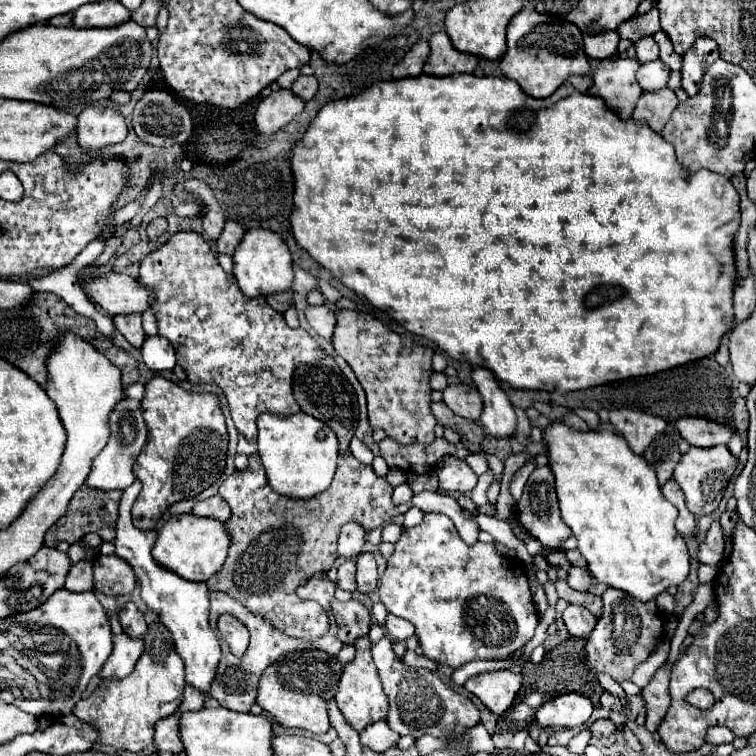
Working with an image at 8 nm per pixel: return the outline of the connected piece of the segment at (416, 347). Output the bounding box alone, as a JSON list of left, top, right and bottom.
[331,310,437,444]

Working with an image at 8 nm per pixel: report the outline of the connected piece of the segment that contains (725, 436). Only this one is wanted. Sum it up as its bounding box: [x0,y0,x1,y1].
[673,416,735,448]

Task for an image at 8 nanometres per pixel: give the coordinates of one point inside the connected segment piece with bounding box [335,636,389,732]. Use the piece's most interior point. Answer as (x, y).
(360, 698)

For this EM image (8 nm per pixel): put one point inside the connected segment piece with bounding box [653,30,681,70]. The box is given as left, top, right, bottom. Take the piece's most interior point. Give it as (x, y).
(668, 56)

